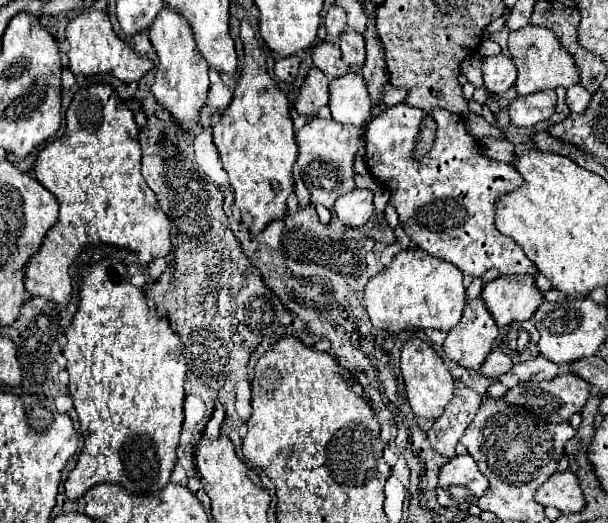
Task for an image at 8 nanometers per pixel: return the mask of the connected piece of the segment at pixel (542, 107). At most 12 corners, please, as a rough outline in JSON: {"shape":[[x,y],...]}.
{"shape":[[554,89],[516,97],[510,121],[532,127],[550,119],[556,107]]}

